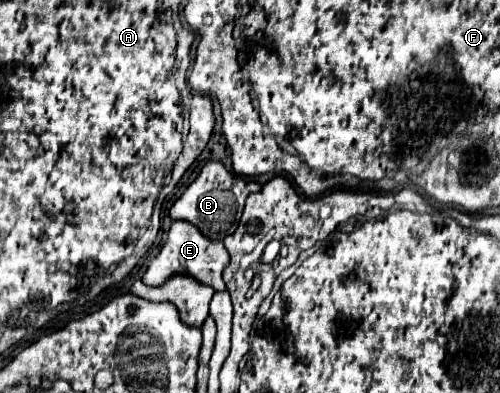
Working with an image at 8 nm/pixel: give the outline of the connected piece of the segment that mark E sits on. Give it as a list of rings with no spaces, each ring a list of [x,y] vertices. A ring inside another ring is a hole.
[[[172,221],[170,231],[168,231],[168,241],[164,243],[160,255],[146,269],[144,281],[148,285],[162,285],[162,281],[166,281],[166,277],[170,277],[174,273],[186,273],[206,285],[212,285],[216,291],[222,291],[226,287],[226,283],[222,279],[222,269],[224,269],[226,261],[228,261],[228,253],[220,239],[216,241],[216,239],[206,237],[190,221]]]

